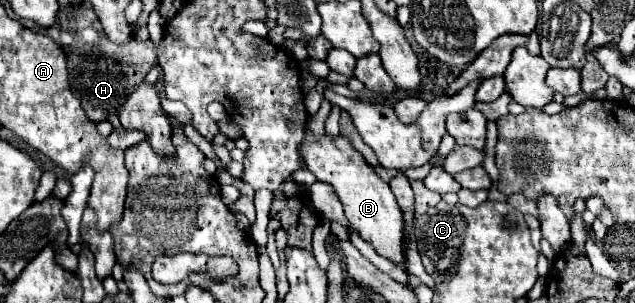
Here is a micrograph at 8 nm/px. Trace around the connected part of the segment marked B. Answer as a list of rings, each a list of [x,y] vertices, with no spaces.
[[[307,130],[301,146],[301,156],[305,160],[305,166],[315,174],[317,180],[333,186],[335,194],[343,204],[345,218],[351,230],[357,232],[363,240],[367,240],[379,256],[391,260],[393,264],[403,264],[403,212],[399,210],[389,184],[375,174],[375,170],[365,162],[365,158],[351,146],[351,142],[343,136],[331,138],[327,134],[323,138],[315,138]]]

